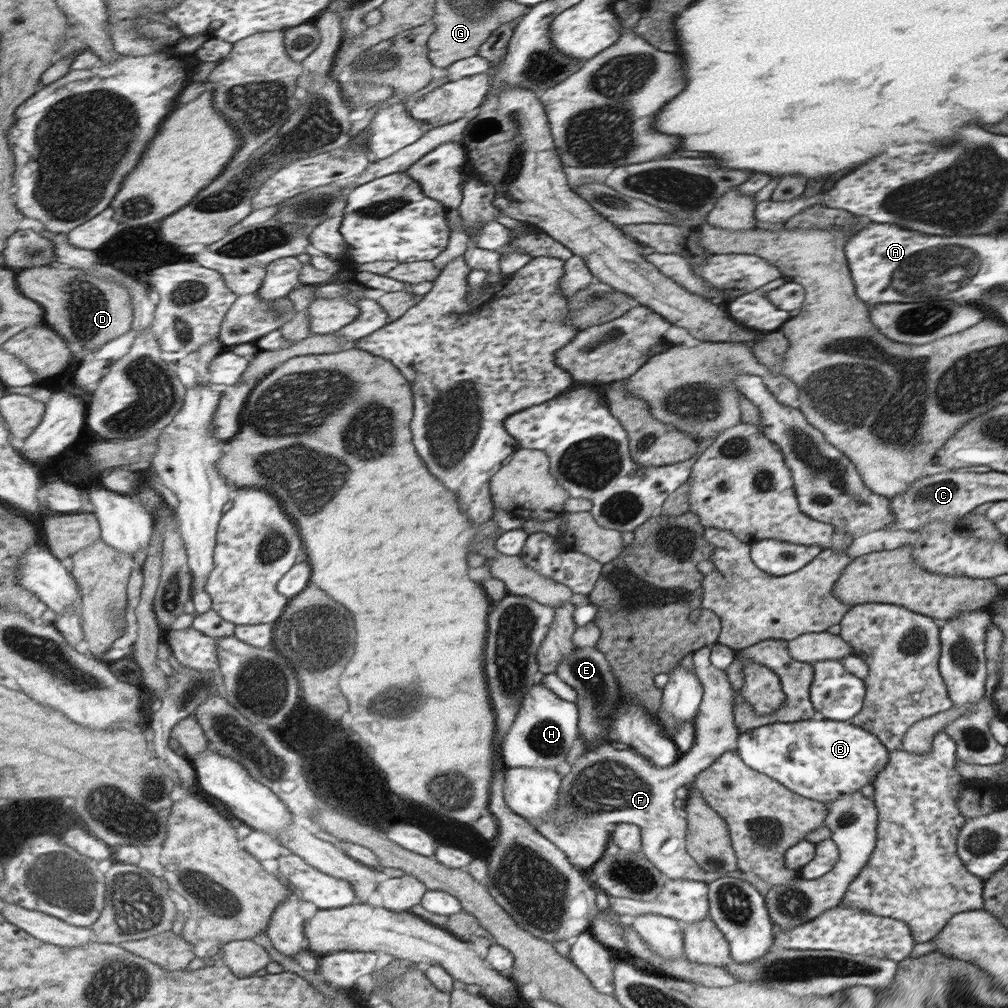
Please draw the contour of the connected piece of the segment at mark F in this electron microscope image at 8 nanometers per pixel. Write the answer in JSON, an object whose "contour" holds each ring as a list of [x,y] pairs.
{"contour":[[[710,646],[693,651],[695,674],[702,683],[703,697],[696,718],[693,720],[695,727],[694,746],[686,754],[681,755],[678,763],[672,767],[660,768],[647,760],[644,755],[640,755],[632,749],[618,750],[612,747],[612,743],[606,743],[594,748],[594,750],[586,748],[584,754],[572,764],[571,772],[561,778],[558,792],[561,796],[559,810],[556,815],[536,825],[536,829],[548,841],[563,850],[570,857],[572,864],[576,864],[581,870],[590,870],[598,860],[603,858],[615,826],[619,823],[627,823],[638,825],[642,830],[642,851],[645,858],[666,878],[699,881],[708,884],[711,884],[716,878],[720,878],[720,876],[705,872],[696,863],[695,858],[686,852],[686,812],[685,810],[676,810],[676,806],[674,806],[676,790],[682,789],[682,786],[691,786],[700,772],[712,766],[712,763],[716,762],[720,755],[736,748],[740,738],[740,728],[736,726],[736,714],[734,714],[734,688],[732,688],[726,672],[712,664],[710,655]]]}

